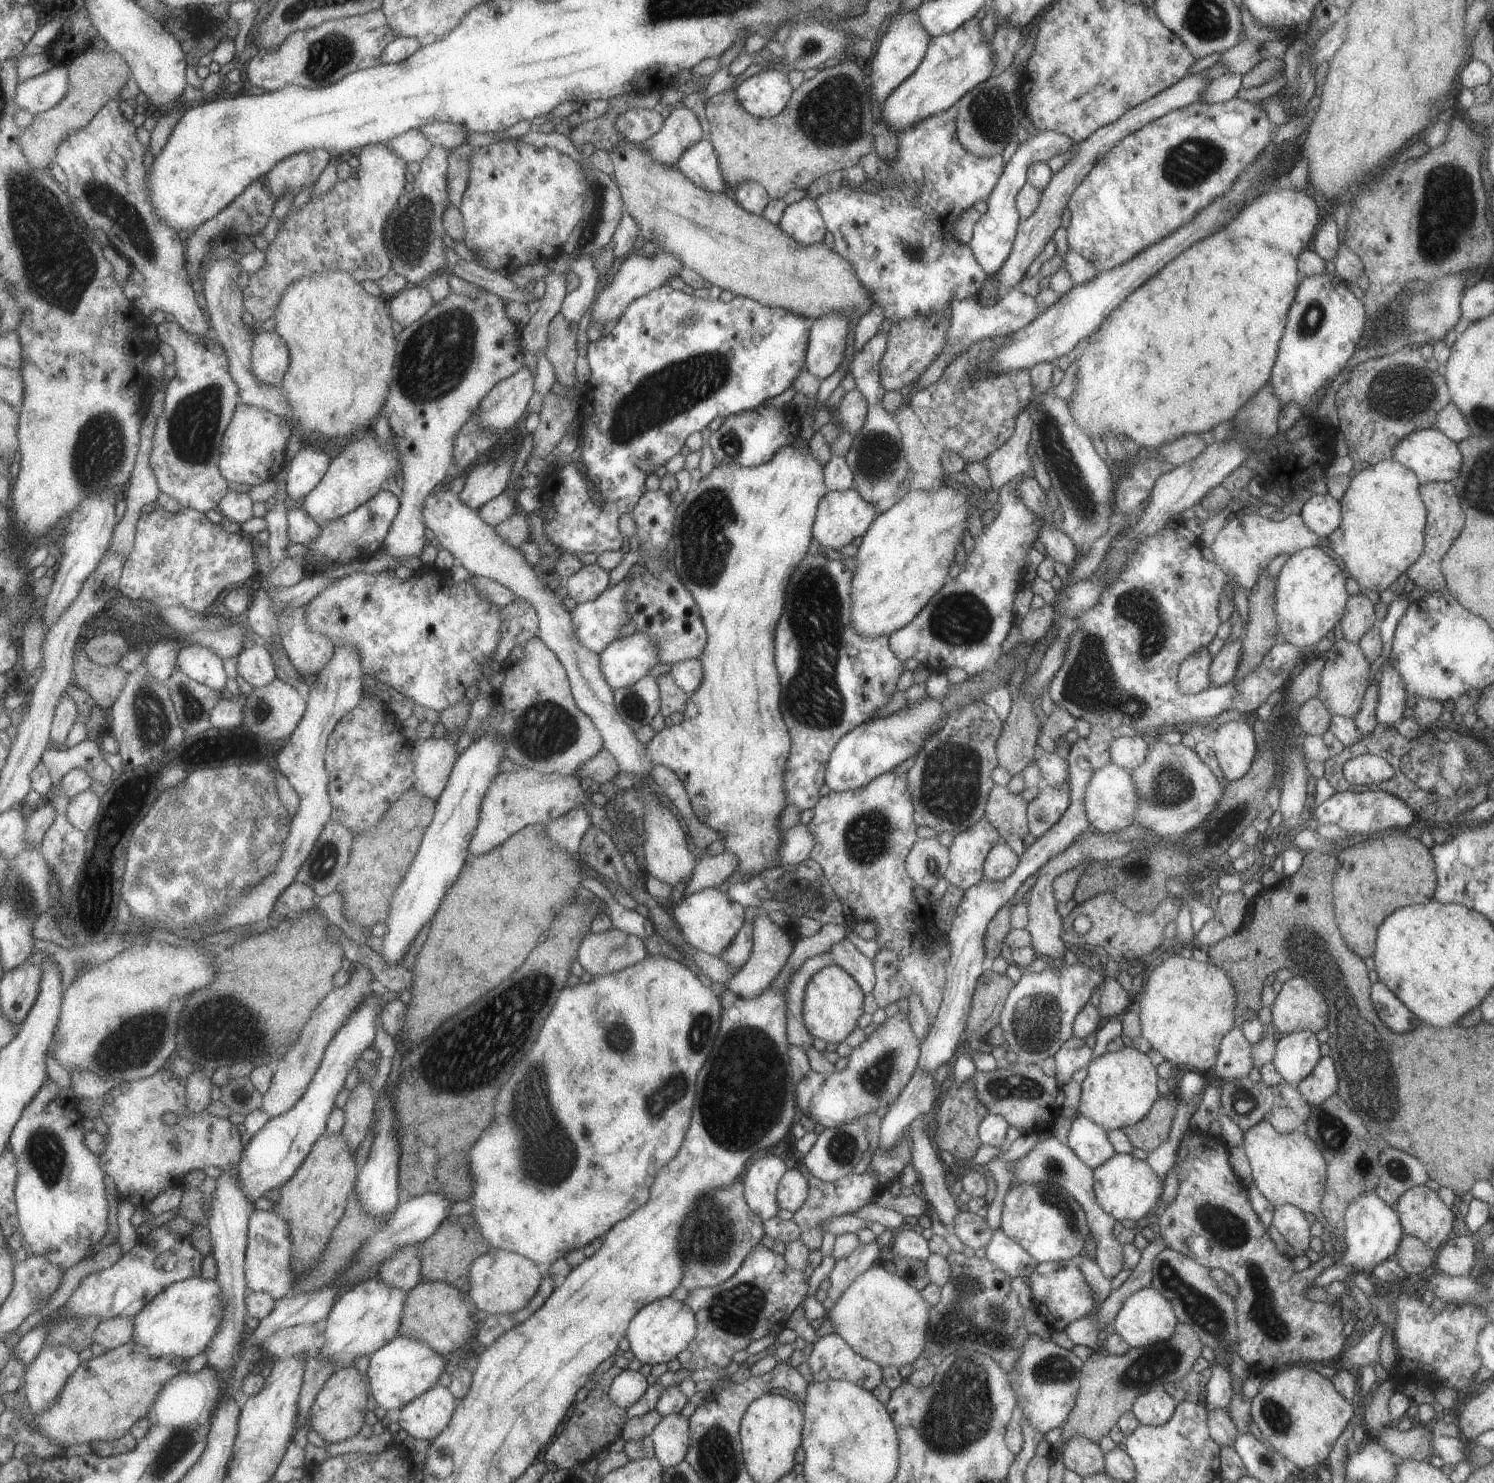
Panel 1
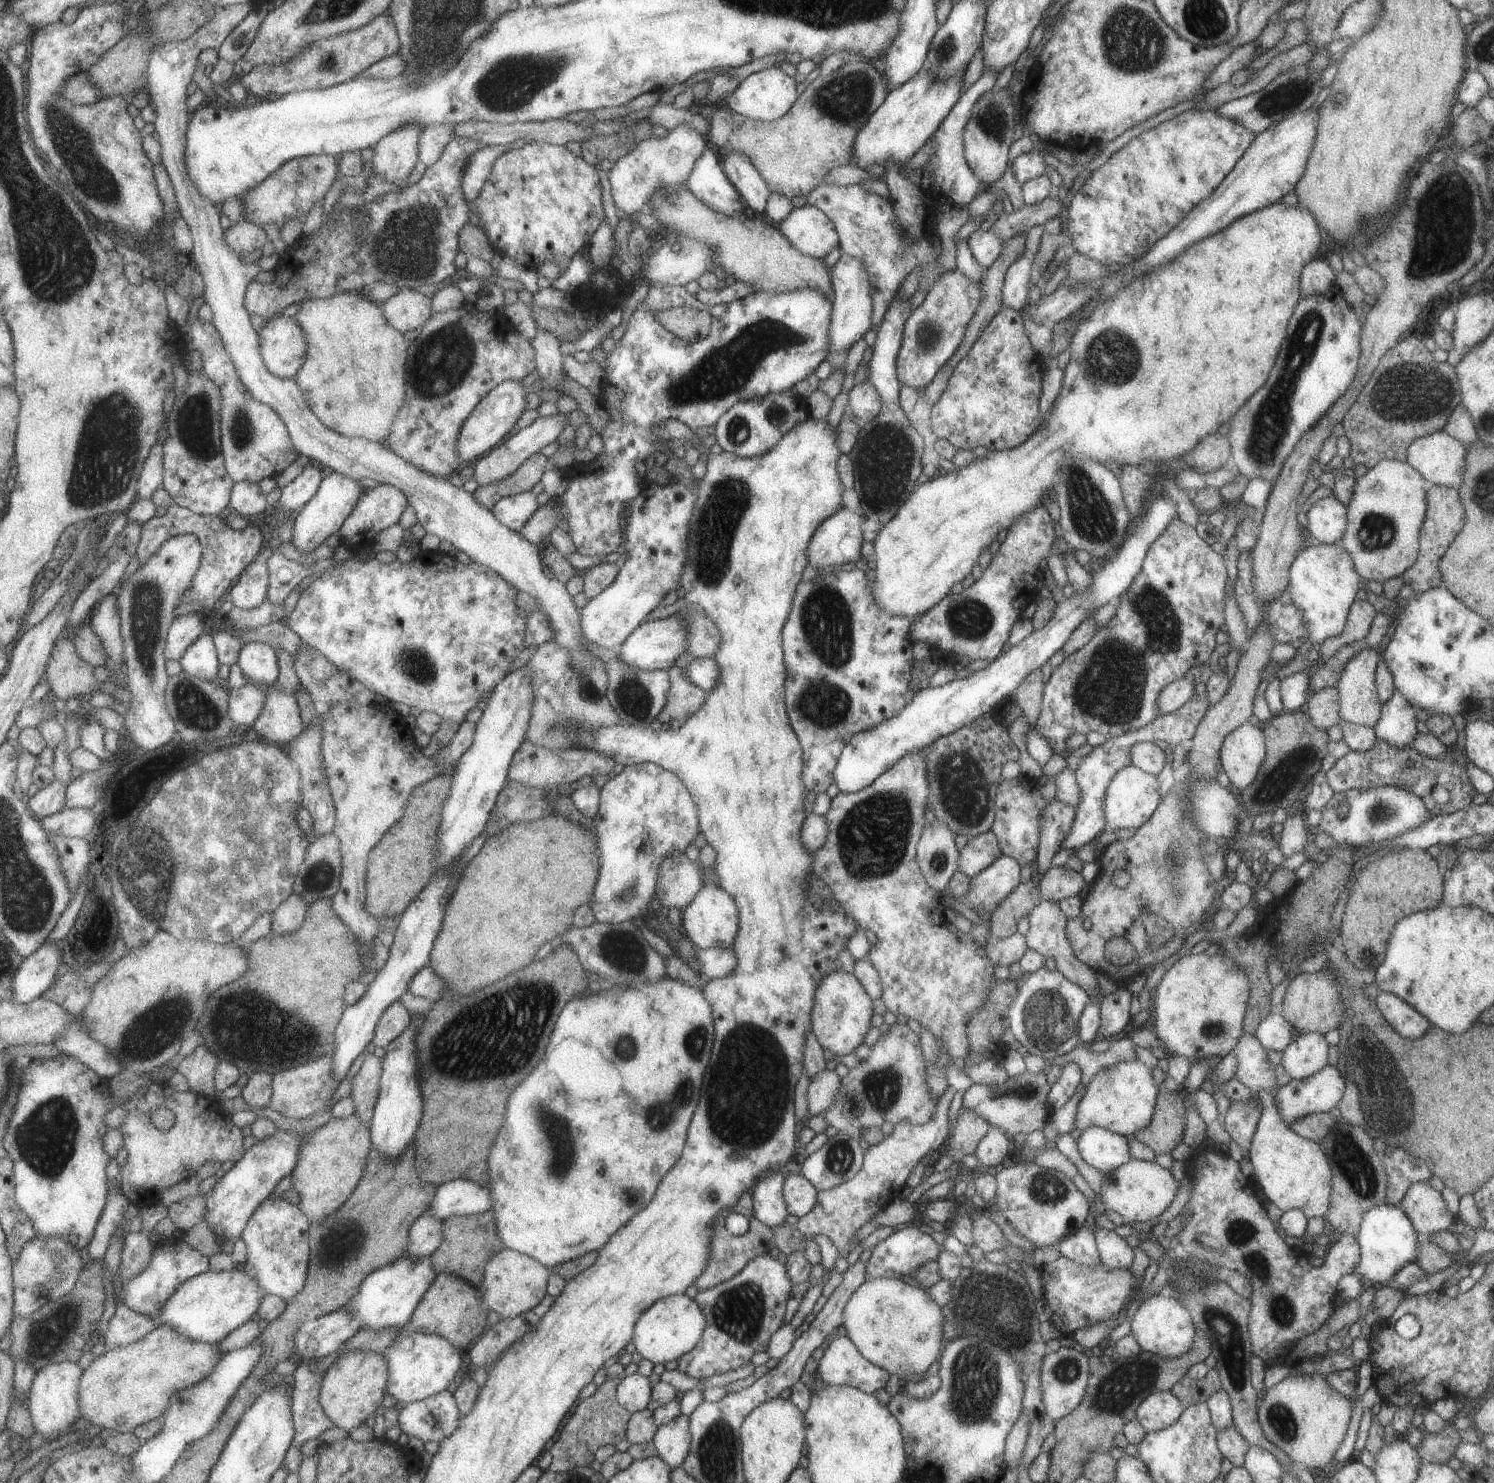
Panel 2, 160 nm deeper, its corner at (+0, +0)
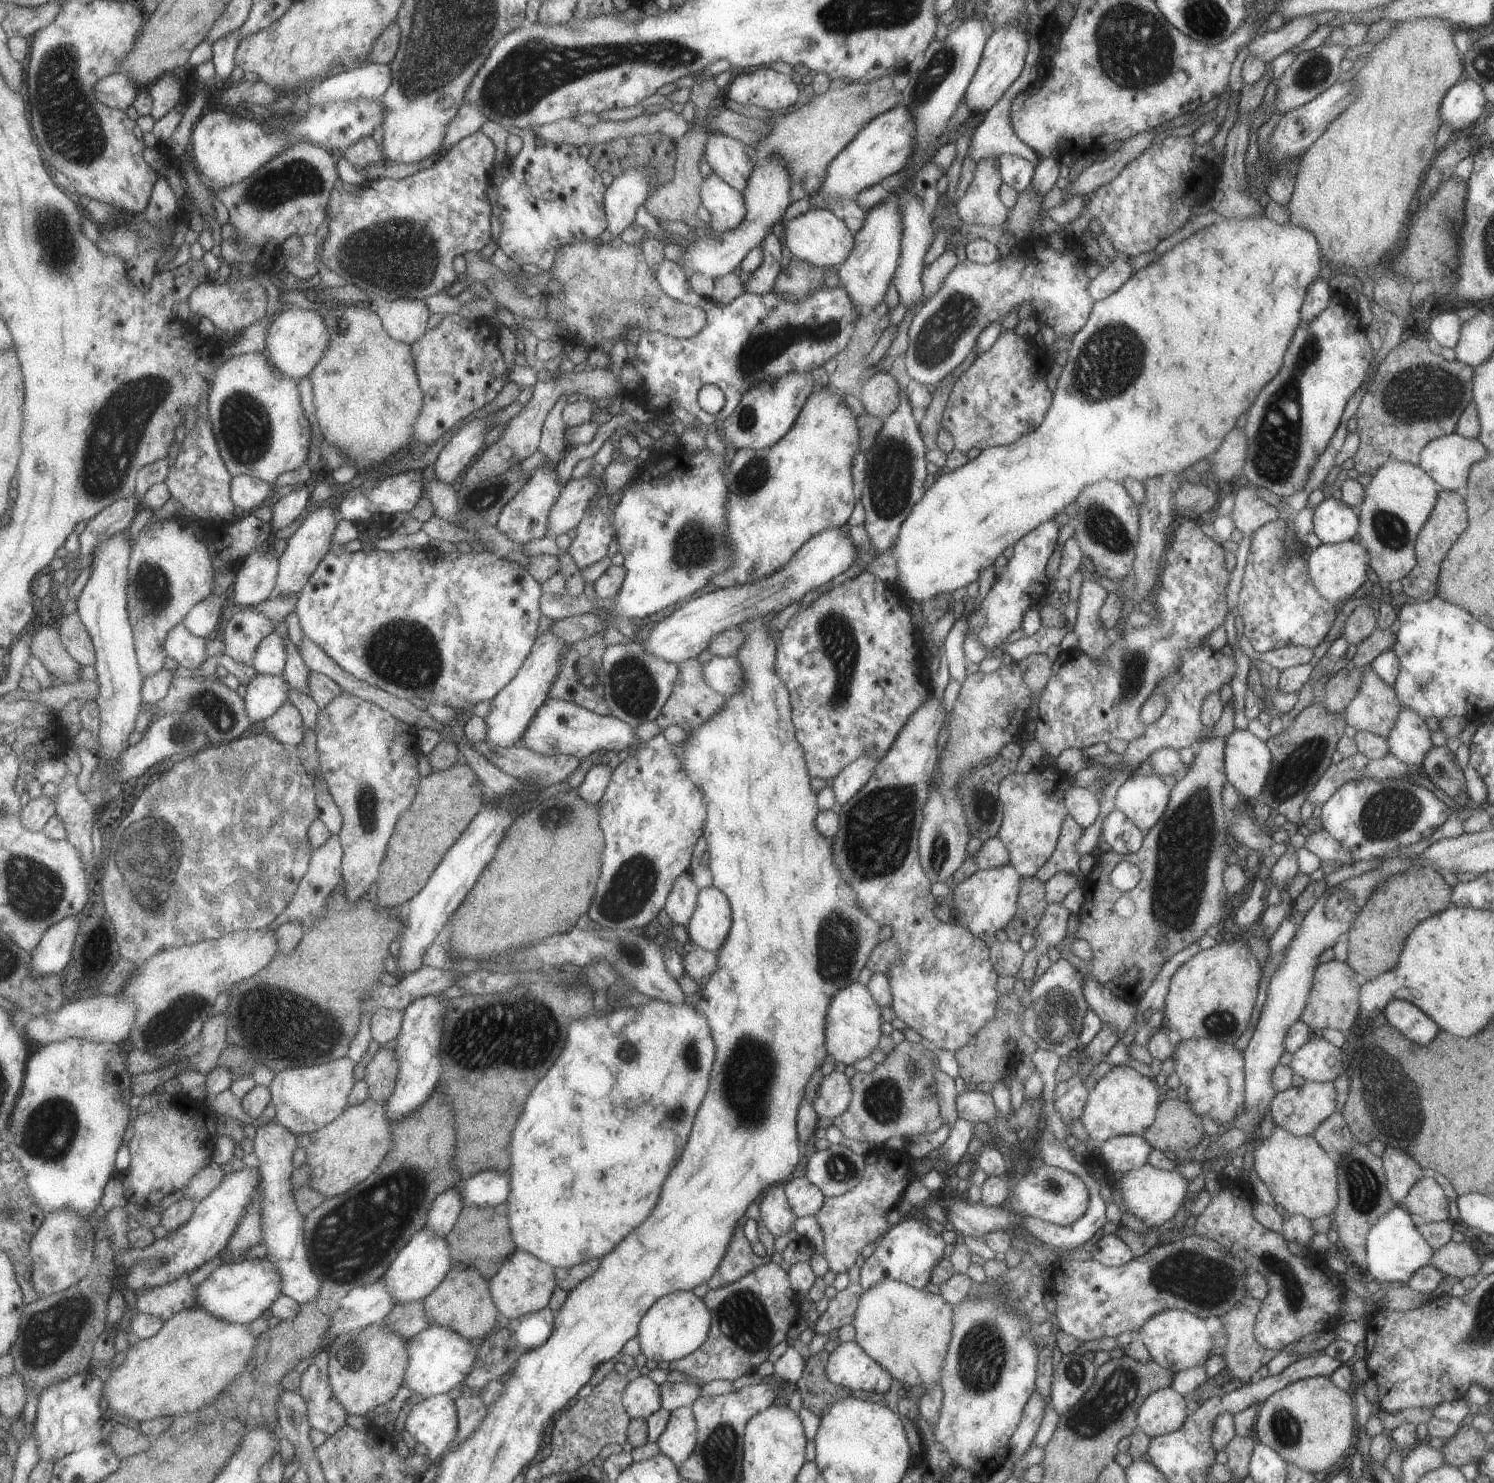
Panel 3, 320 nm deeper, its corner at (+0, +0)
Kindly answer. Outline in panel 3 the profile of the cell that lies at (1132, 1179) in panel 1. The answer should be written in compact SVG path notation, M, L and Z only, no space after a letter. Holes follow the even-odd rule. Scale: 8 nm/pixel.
M1145 1163L1122 1173L1120 1193L1127 1210L1134 1214L1145 1228L1156 1228L1175 1216L1175 1211L1179 1210L1181 1200L1187 1194L1187 1182L1177 1170L1166 1171Z

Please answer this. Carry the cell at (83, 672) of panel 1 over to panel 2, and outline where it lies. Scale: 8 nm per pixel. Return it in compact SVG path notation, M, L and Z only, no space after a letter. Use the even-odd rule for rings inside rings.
M59 638L46 670L47 683L58 698L86 698L99 688L94 666L82 659L74 639Z

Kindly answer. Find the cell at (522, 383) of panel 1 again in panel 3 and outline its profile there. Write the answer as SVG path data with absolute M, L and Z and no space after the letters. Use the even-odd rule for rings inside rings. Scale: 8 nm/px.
M488 415L480 420L473 420L464 427L456 429L455 434L451 437L451 440L441 449L438 455L437 461L435 462L435 474L437 479L441 482L453 484L459 476L463 476L473 456L479 454L481 450L485 448L483 444L483 435L487 432L484 430L484 422L487 421L492 415Z

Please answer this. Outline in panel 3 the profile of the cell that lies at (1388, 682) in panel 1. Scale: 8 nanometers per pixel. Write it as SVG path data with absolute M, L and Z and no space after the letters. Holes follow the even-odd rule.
M1407 708L1399 711L1386 741L1389 753L1405 764L1421 768L1425 754L1433 746L1424 718Z

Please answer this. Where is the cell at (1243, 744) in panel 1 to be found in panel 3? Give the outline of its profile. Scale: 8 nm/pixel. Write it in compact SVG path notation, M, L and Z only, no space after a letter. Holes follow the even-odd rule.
M1247 729L1232 731L1224 740L1224 773L1242 799L1259 800L1272 762L1266 742Z

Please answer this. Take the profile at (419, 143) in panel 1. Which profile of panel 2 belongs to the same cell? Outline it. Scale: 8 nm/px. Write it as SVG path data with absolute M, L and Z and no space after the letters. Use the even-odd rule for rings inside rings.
M431 124L425 126L419 138L419 160L426 167L436 164L447 146L456 138L451 124Z

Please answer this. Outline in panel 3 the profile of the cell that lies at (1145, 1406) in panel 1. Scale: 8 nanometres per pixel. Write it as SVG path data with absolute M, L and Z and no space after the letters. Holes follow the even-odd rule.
M1169 1386L1144 1398L1136 1414L1136 1424L1152 1439L1176 1431L1188 1414L1184 1396Z

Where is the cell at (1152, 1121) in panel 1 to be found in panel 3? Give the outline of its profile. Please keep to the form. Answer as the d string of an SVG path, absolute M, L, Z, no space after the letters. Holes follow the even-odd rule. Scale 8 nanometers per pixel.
M1161 1098L1157 1105L1156 1115L1153 1122L1142 1132L1141 1136L1152 1146L1162 1153L1173 1158L1179 1158L1190 1148L1195 1148L1203 1138L1204 1126L1202 1120L1192 1112L1187 1101Z

